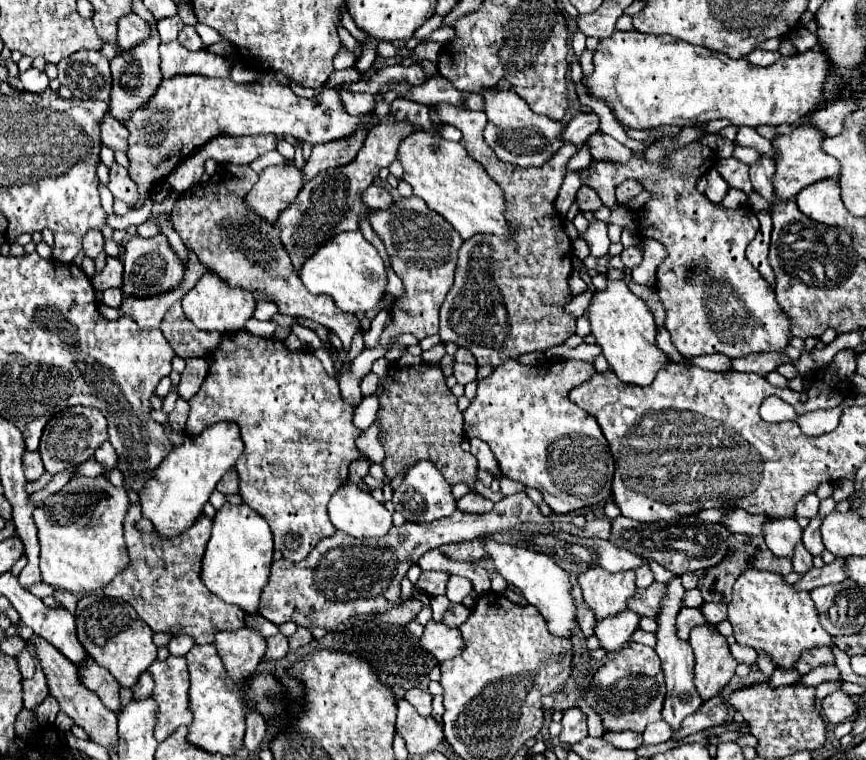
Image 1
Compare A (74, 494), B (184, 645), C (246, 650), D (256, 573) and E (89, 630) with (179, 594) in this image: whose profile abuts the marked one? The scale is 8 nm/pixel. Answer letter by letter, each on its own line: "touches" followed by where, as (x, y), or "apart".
A: touches (126, 548)
B: touches (186, 635)
C: touches (227, 631)
D: touches (207, 586)
E: touches (132, 606)

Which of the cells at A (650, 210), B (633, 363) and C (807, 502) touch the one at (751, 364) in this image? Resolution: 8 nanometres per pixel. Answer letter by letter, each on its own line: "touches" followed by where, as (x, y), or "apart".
A: touches (757, 354)
B: apart
C: apart

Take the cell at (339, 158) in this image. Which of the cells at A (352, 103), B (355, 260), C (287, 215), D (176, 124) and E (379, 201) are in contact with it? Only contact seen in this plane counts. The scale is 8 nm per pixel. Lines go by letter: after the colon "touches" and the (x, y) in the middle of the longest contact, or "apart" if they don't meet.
A: apart
B: apart
C: touches (340, 166)
D: touches (341, 139)
E: apart

